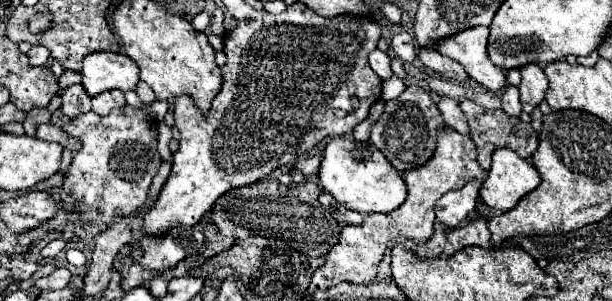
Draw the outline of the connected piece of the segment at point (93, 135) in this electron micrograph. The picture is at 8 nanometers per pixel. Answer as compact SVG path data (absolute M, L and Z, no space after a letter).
M121 106L107 116L95 112L79 114L61 126L83 146L73 152L69 172L61 186L61 208L79 220L111 224L117 216L127 216L141 208L149 196L149 186L161 160L157 154L157 120L141 108Z

